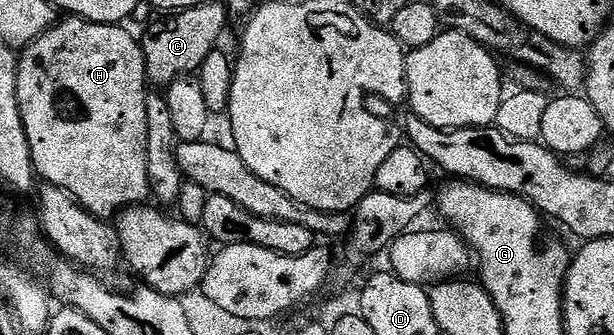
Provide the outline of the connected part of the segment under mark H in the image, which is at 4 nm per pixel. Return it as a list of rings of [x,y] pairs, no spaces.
[[[64,18],[53,24],[50,30],[46,30],[34,43],[19,53],[16,73],[18,74],[16,93],[18,94],[20,117],[24,123],[26,138],[30,146],[32,165],[36,167],[36,175],[43,183],[53,184],[66,190],[91,216],[97,218],[115,217],[124,209],[143,205],[149,199],[150,193],[146,178],[146,146],[147,98],[150,93],[150,81],[144,61],[144,50],[137,37],[135,40],[120,24],[99,24],[79,18]]]

